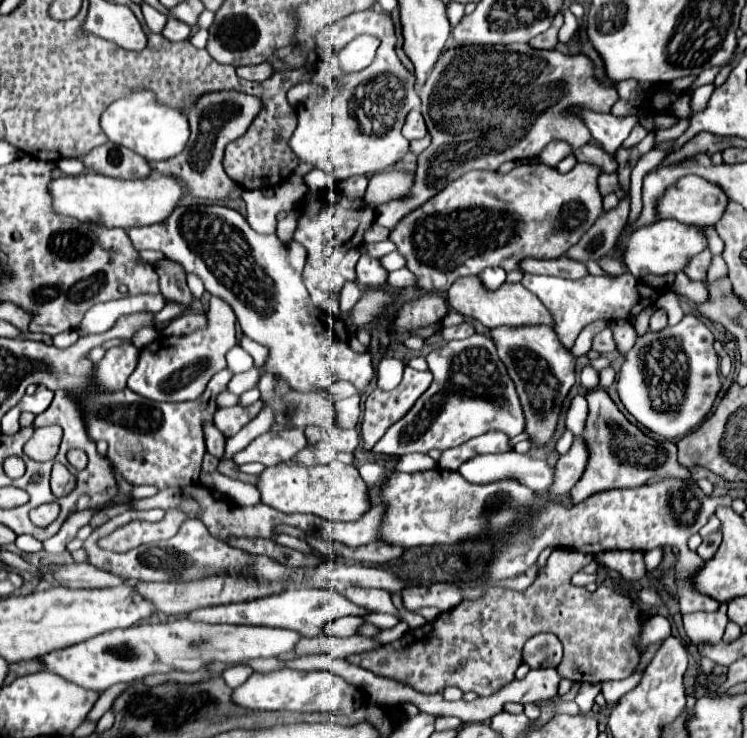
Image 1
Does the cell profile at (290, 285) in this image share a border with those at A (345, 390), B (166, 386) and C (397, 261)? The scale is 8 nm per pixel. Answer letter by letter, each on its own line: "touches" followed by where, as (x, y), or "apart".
A: touches (347, 381)
B: touches (230, 306)
C: apart

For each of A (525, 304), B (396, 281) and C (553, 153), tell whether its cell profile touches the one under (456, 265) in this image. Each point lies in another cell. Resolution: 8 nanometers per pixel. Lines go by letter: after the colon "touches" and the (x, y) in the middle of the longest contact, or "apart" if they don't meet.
A: touches (459, 278)
B: touches (414, 274)
C: touches (546, 164)

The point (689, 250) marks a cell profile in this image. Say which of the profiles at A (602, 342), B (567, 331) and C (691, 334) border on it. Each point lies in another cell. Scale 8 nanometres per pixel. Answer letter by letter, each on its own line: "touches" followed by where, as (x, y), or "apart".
A: apart
B: touches (634, 276)
C: apart

